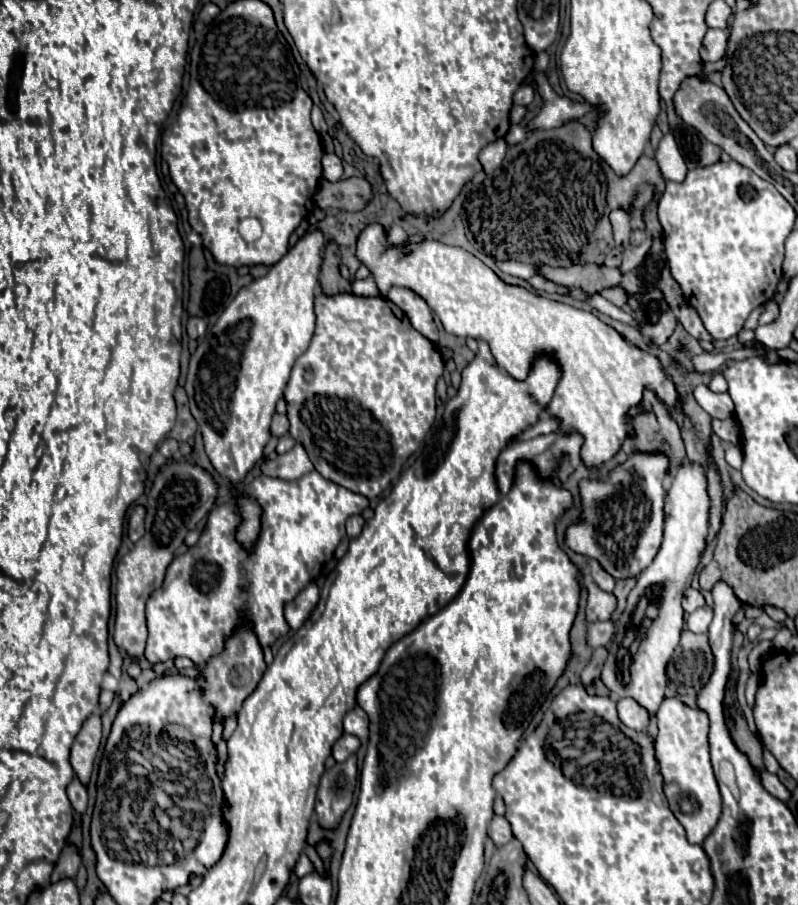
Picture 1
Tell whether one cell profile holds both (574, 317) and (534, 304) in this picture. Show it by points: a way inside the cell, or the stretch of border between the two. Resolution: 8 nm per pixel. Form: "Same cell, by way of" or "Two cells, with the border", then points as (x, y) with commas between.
Same cell, by way of (555, 310)

